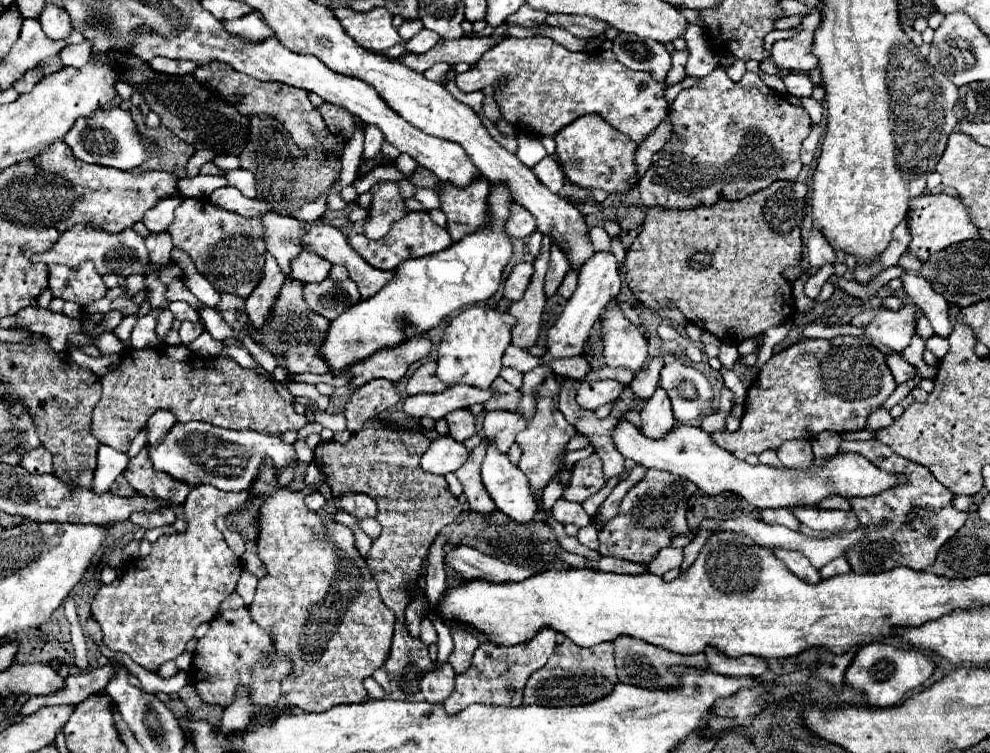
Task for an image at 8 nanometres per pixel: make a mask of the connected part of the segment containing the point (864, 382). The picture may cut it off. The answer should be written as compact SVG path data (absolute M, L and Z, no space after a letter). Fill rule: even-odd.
M835 336L831 340L821 340L821 338L811 338L811 340L801 340L777 354L773 354L759 370L759 376L753 380L753 384L749 386L749 392L747 392L747 400L745 400L745 414L743 414L743 420L741 420L741 426L737 432L713 432L711 434L711 440L713 444L717 444L719 448L731 452L735 458L739 460L745 460L749 454L761 454L765 450L779 450L779 446L785 442L785 440L791 440L791 438L801 438L801 440L813 440L817 434L825 432L825 430L831 430L831 432L851 432L851 430L863 430L867 426L867 416L875 410L875 408L881 408L883 402L893 394L893 390L897 388L897 382L893 380L891 376L891 370L885 362L885 354L879 352L869 340L865 338L859 338L859 336Z

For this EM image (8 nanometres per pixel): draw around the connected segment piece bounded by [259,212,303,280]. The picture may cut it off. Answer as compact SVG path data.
M267 212L259 216L259 220L267 228L267 250L277 260L279 268L283 268L285 280L291 278L291 260L301 252L299 246L299 230L303 230L303 222L281 216L275 212Z

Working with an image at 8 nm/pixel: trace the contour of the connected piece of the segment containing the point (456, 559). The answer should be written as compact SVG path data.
M455 546L447 554L447 562L457 572L461 572L465 580L483 578L489 582L521 582L539 572L539 568L535 566L507 564L507 562L501 562L499 558L485 556L479 550L469 546Z

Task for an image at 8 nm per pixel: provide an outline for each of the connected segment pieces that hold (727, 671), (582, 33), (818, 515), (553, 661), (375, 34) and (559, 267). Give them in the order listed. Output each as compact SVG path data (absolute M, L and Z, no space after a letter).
M715 648L705 650L709 660L709 670L723 676L761 676L767 670L767 660L761 656L739 656L729 658Z
M549 14L543 24L565 28L577 38L595 38L595 36L601 36L603 30L607 28L605 22L589 18L589 16L551 16Z
M817 506L811 508L793 508L793 514L799 522L803 522L807 528L815 532L833 532L843 530L847 524L847 512L843 510L823 510Z
M565 638L555 646L549 662L529 676L523 690L523 706L539 704L539 706L577 706L589 704L603 696L607 696L617 684L617 668L615 668L615 650L611 642L597 644L593 648L581 648Z
M339 8L335 10L335 16L347 34L367 50L381 52L403 42L397 34L397 28L391 24L393 16L385 8L373 8L371 12Z
M551 246L551 256L549 256L549 270L545 276L545 298L551 298L559 284L563 282L563 276L569 272L569 264L567 264L567 256L565 252L561 252L559 246Z

